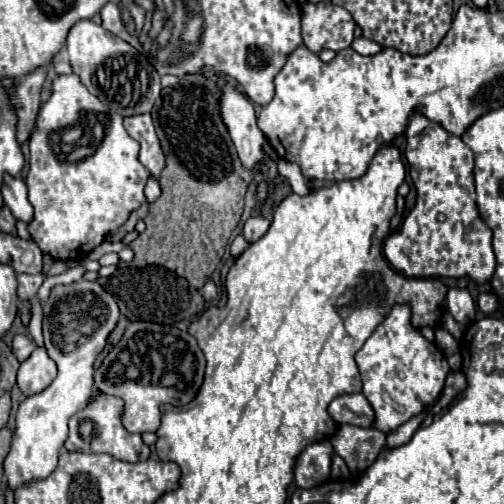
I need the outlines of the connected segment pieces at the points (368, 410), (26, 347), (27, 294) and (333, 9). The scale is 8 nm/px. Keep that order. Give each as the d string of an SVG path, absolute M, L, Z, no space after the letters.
M364 394L338 396L328 406L328 412L338 424L352 424L352 426L360 426L360 428L372 428L374 410L368 404L368 400L364 400Z
M18 334L18 336L14 336L14 340L12 340L12 352L16 354L16 358L18 358L20 362L26 360L26 358L32 354L34 348L36 348L34 340L28 338L28 336L24 336L24 334Z
M18 274L18 298L20 300L32 300L42 284L44 276L42 274Z
M332 2L302 4L302 40L314 54L348 48L354 40L354 26L352 16Z

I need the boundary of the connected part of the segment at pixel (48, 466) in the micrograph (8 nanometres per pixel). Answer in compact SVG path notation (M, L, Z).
M80 280L52 290L44 304L44 346L50 358L58 364L58 376L48 388L28 396L18 408L12 448L4 460L6 488L16 490L24 484L44 480L54 472L60 450L68 438L68 420L84 408L92 396L92 364L102 352L108 334L114 330L118 316L118 304L96 282Z

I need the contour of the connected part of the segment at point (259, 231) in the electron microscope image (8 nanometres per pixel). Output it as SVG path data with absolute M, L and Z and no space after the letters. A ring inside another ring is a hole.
M252 216L244 224L242 234L246 236L248 242L256 242L256 240L260 240L268 232L268 228L270 228L270 220L266 220L264 216Z

